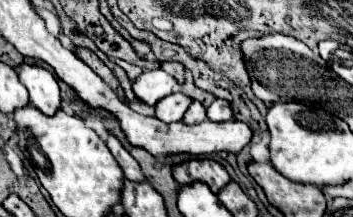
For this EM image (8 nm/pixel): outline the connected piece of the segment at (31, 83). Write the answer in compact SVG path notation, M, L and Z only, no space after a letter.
M25 62L17 66L17 74L19 74L19 80L23 82L23 86L29 90L31 104L37 106L43 114L53 116L61 102L55 76L41 66L31 66Z

